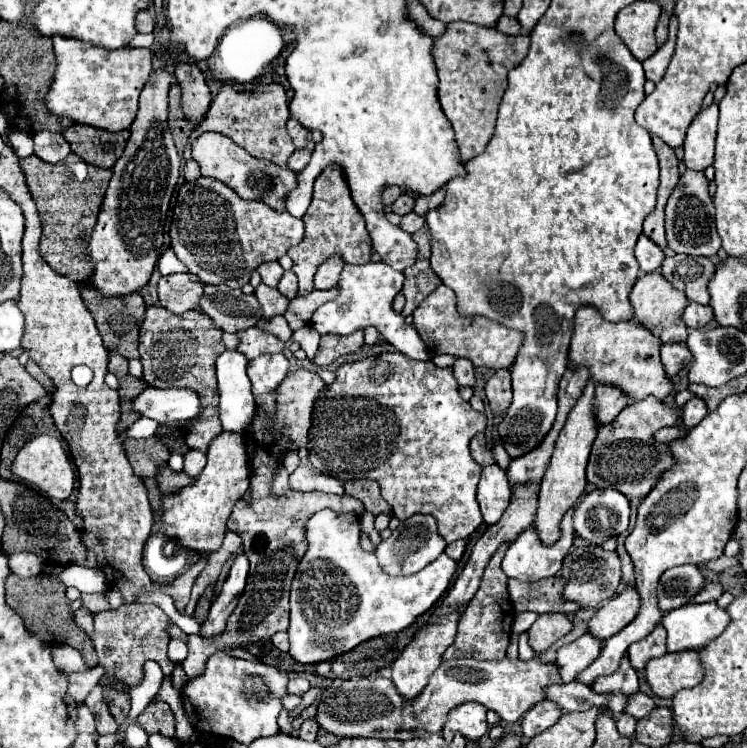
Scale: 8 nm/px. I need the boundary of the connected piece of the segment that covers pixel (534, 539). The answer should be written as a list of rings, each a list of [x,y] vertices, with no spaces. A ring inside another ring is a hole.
[[[568,511],[568,513],[564,515],[564,519],[562,519],[562,537],[560,537],[554,545],[550,545],[550,547],[538,543],[540,539],[538,539],[538,533],[536,533],[534,527],[526,529],[526,531],[508,547],[506,557],[504,557],[504,561],[502,561],[504,573],[506,573],[508,577],[512,577],[512,579],[518,579],[518,581],[538,581],[538,579],[554,577],[554,575],[560,571],[562,559],[566,557],[566,553],[570,551],[572,541],[574,541],[574,523],[572,523],[572,517],[574,517],[572,511]]]

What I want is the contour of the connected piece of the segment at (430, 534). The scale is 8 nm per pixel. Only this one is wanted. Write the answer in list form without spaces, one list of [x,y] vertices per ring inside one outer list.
[[[412,515],[410,519],[402,521],[398,529],[394,529],[392,535],[376,547],[376,555],[380,567],[388,575],[414,575],[428,563],[432,563],[444,551],[444,547],[446,543],[436,531],[436,521],[430,519],[430,515]]]

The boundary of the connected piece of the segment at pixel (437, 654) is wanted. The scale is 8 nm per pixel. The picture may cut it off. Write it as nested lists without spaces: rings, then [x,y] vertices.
[[[454,611],[448,617],[444,617],[442,621],[436,623],[428,623],[424,625],[416,637],[412,639],[412,643],[402,651],[402,655],[392,663],[392,681],[396,685],[396,691],[406,699],[412,701],[418,697],[418,693],[422,693],[422,689],[426,687],[430,675],[438,669],[438,665],[442,663],[442,653],[452,645],[454,637],[456,637],[456,623],[460,619],[460,613]]]

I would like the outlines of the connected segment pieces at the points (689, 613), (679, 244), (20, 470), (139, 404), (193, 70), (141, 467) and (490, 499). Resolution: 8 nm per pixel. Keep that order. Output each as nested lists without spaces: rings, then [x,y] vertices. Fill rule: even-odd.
[[[716,601],[688,603],[662,617],[668,631],[668,651],[702,649],[716,639],[730,623],[730,617]]]
[[[688,169],[666,203],[666,241],[674,253],[714,257],[720,253],[720,235],[714,221],[714,203],[708,195],[708,181],[702,171]]]
[[[40,435],[40,437],[32,439],[30,443],[26,443],[18,451],[18,455],[12,463],[12,475],[20,483],[26,483],[26,485],[38,489],[39,493],[58,501],[64,501],[70,497],[70,493],[74,489],[74,479],[76,479],[74,467],[70,463],[62,443],[52,435]]]
[[[146,387],[134,401],[132,409],[156,423],[194,419],[200,411],[200,399],[192,389],[154,389]]]
[[[178,63],[176,79],[182,87],[182,109],[186,117],[194,123],[200,123],[212,101],[202,69],[194,63]]]
[[[158,437],[126,439],[124,453],[140,479],[152,479],[158,475],[158,463],[166,463],[170,457],[168,447]]]
[[[498,465],[482,469],[478,485],[478,503],[486,525],[494,525],[510,503],[510,485],[506,473]]]

